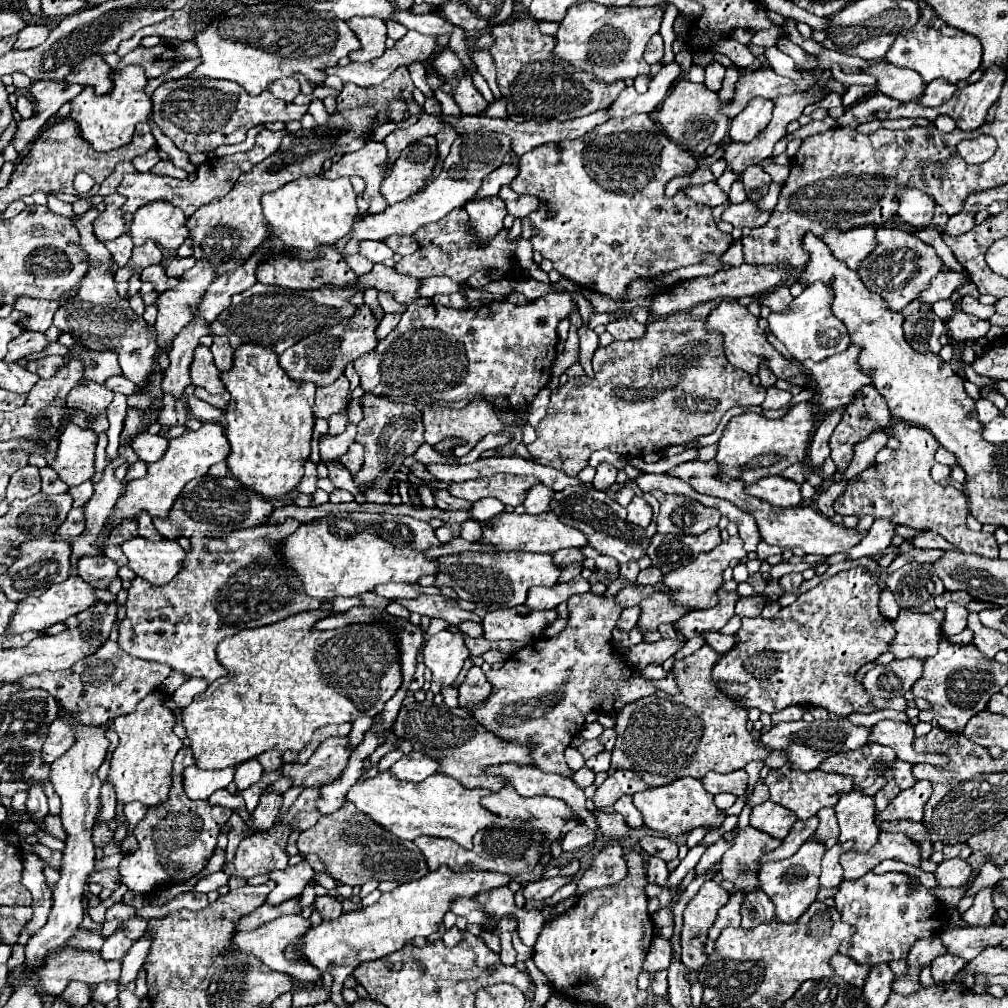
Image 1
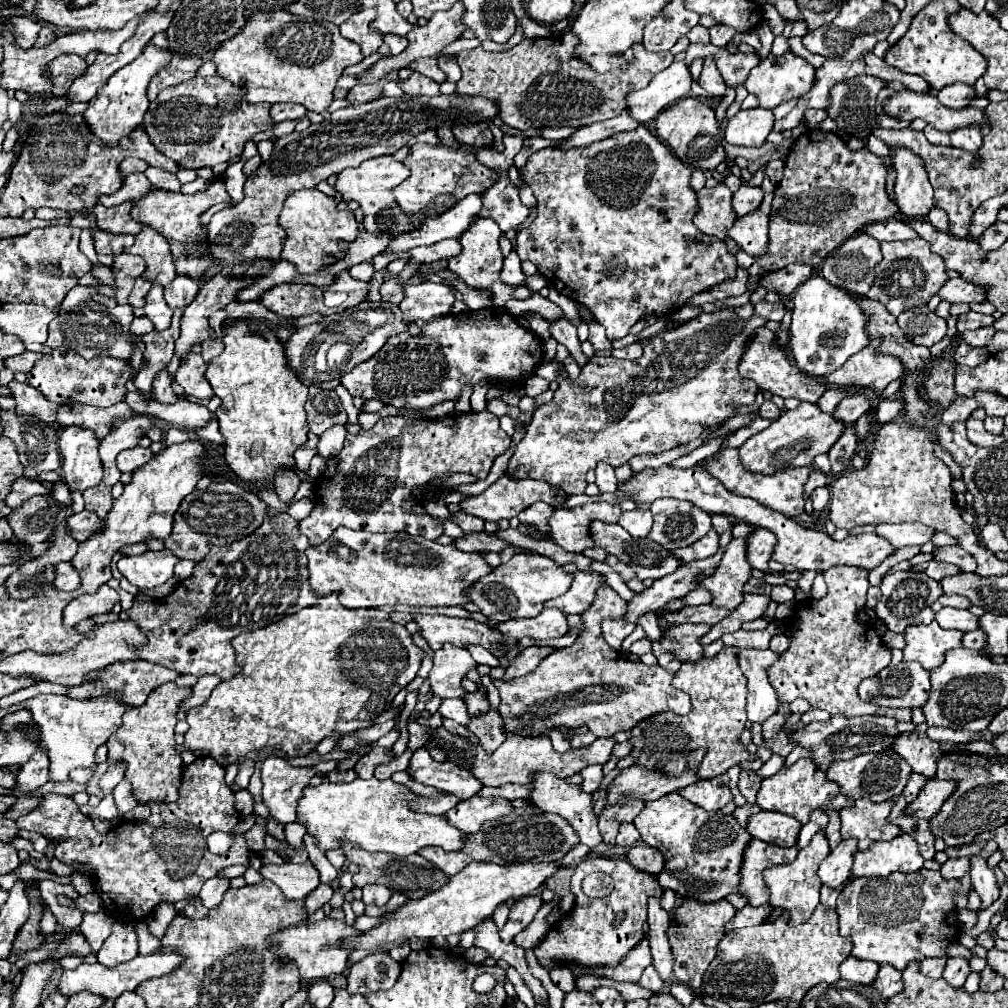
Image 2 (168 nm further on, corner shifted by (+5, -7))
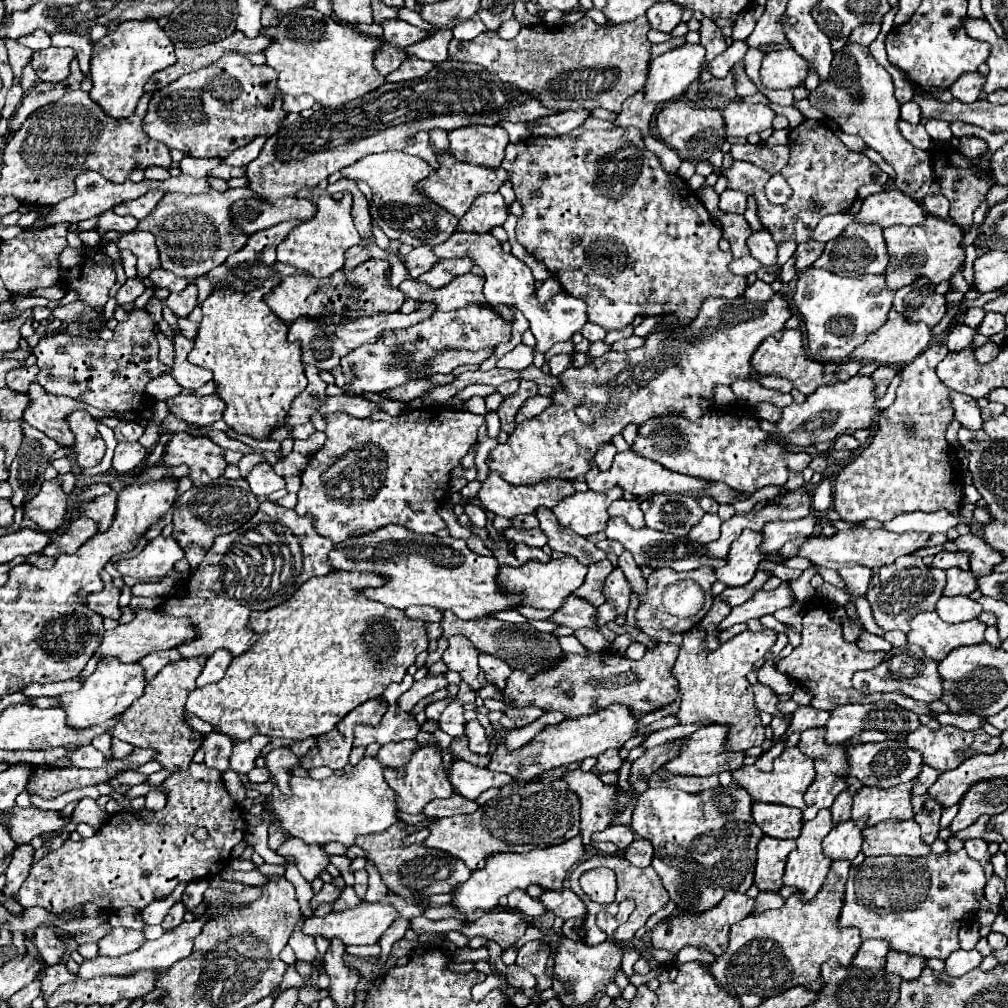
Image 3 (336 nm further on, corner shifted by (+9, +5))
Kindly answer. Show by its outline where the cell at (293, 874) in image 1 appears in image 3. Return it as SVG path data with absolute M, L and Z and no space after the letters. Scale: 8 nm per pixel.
M288 837L276 851L284 857L294 857L296 867L300 869L306 881L314 881L318 873L322 873L328 865L328 855L320 845L306 845L294 837Z

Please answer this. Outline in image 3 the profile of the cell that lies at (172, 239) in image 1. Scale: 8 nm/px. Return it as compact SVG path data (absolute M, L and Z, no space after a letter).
M130 231L118 239L120 249L130 249L138 257L138 277L148 277L154 269L160 269L160 253L154 243L154 235L148 231Z

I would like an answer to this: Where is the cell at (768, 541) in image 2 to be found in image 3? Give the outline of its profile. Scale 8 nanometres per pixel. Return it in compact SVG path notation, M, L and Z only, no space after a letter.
M808 515L804 519L798 521L770 521L770 525L764 525L762 535L762 553L770 555L776 553L786 541L794 541L794 539L802 539L802 537L810 537L816 531L816 515Z

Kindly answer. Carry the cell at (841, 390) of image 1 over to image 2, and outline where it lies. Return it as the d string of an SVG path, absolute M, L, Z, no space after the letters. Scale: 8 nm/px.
M868 345L866 349L862 349L862 353L856 353L854 357L850 357L850 361L846 361L846 365L842 365L840 369L836 369L834 373L830 373L830 377L824 377L824 381L828 385L836 385L836 387L844 387L844 389L872 389L876 393L882 393L892 381L896 381L904 371L904 363L898 357L892 355L882 355L876 351L874 345Z

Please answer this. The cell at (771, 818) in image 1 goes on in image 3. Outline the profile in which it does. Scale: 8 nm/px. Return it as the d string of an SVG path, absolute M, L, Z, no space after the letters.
M754 803L752 817L768 837L796 839L802 829L802 811L774 803Z

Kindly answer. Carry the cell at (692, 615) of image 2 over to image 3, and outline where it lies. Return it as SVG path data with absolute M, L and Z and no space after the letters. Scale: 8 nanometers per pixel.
M758 571L748 585L744 585L744 587L734 587L734 589L728 587L728 589L724 589L718 597L720 597L722 601L726 601L730 607L736 607L736 605L744 603L746 599L750 599L758 589L762 589L762 585L766 583L766 579L768 579L770 575L772 575L770 571Z

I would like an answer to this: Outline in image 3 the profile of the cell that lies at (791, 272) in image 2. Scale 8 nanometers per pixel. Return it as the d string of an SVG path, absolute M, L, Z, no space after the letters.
M810 241L810 243L800 243L794 251L794 267L798 273L802 273L804 269L812 267L812 263L822 255L824 251L824 243L818 241Z

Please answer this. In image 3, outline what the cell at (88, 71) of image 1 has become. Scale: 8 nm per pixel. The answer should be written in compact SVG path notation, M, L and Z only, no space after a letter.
M48 47L44 51L36 51L32 55L32 69L36 71L36 75L42 79L42 81L50 81L50 83L58 83L62 79L68 77L68 67L70 67L70 61L76 59L76 53L74 49L70 47Z

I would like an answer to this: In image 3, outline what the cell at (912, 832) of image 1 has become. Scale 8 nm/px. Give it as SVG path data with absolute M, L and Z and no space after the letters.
M914 795L912 809L914 809L914 821L922 827L922 841L926 845L932 845L940 831L938 821L942 815L942 807L928 795Z

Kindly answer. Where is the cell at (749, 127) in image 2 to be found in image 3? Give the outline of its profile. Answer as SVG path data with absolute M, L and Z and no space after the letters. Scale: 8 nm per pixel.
M730 101L730 105L722 111L726 123L726 135L730 137L748 137L752 133L760 133L770 129L774 111L762 103L744 103Z

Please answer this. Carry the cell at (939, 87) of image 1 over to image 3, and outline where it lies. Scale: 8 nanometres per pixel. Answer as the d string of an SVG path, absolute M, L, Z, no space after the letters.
M978 71L964 73L962 77L958 77L958 81L954 81L954 85L950 85L950 93L954 95L954 99L962 103L972 103L978 99L982 83L984 83L984 75L980 75Z

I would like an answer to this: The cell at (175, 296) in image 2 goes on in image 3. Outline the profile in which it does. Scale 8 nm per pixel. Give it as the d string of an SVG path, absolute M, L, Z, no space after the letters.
M190 283L186 289L178 291L178 293L170 293L166 299L166 307L170 311L174 311L178 317L188 317L192 313L192 309L196 307L196 285Z

